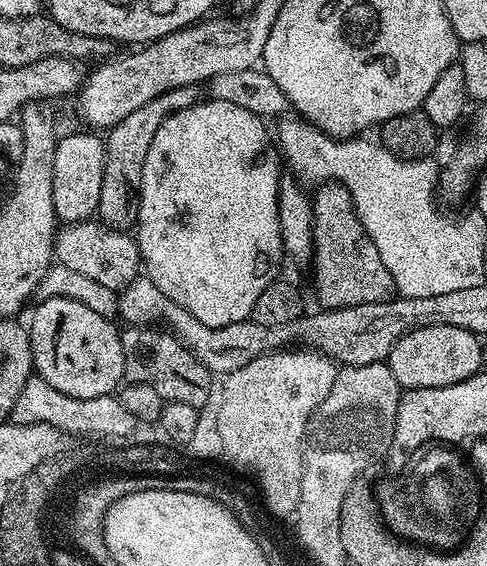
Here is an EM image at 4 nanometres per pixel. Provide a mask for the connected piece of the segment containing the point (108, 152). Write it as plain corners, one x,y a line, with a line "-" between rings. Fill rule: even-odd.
198,85
169,88
161,96
153,96
149,104
141,104
141,108
129,112
125,120
121,120
116,126
106,131
103,143
105,170
101,176
101,200
97,211
98,221
104,226
109,226
113,230
126,231
136,225
139,217
139,185
143,175
143,161
149,152
149,144
153,144
153,136
157,136
157,128
161,128
166,118
200,101
199,90

